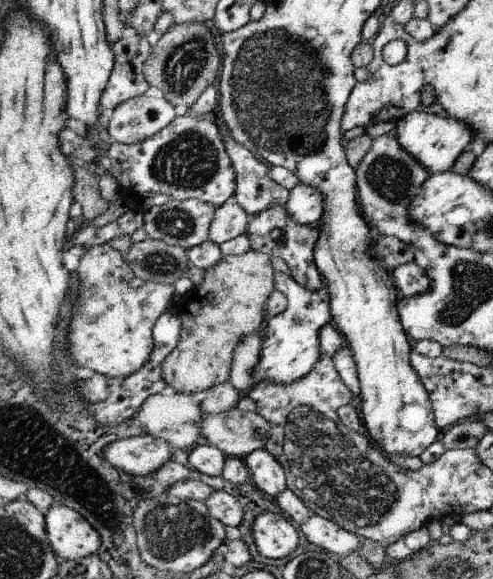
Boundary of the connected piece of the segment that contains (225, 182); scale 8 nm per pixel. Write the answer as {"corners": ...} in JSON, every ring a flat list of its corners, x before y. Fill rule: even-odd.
{"corners":[[185,114,156,137,136,144,115,142,109,149,108,163,111,173,128,189,138,203,148,201,150,209,173,200,200,199,222,206,234,198,237,173,232,158,226,155,225,141,206,117]]}

